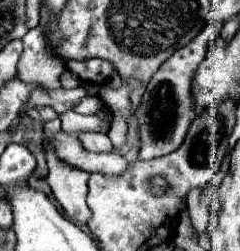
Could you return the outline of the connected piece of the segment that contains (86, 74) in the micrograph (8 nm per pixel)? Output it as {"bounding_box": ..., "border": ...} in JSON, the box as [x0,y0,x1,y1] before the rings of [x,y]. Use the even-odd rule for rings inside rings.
{"bounding_box":[67,58,115,84],"border":[[[93,58],[93,60],[83,60],[83,62],[79,62],[79,60],[69,60],[69,62],[67,62],[67,70],[71,70],[73,74],[77,74],[79,80],[83,80],[83,82],[93,82],[93,84],[105,84],[107,78],[111,76],[111,72],[115,72],[109,62],[97,60],[97,58]]]}

